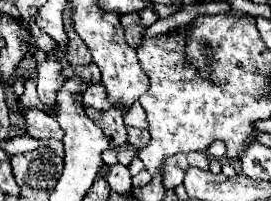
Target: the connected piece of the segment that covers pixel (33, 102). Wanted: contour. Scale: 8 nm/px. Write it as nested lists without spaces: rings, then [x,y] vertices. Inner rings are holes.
[[[29,79],[25,82],[25,91],[23,96],[19,96],[19,102],[17,106],[25,106],[25,108],[43,108],[45,112],[49,112],[51,116],[55,116],[55,108],[47,108],[39,102],[39,96],[37,96],[36,81]]]

